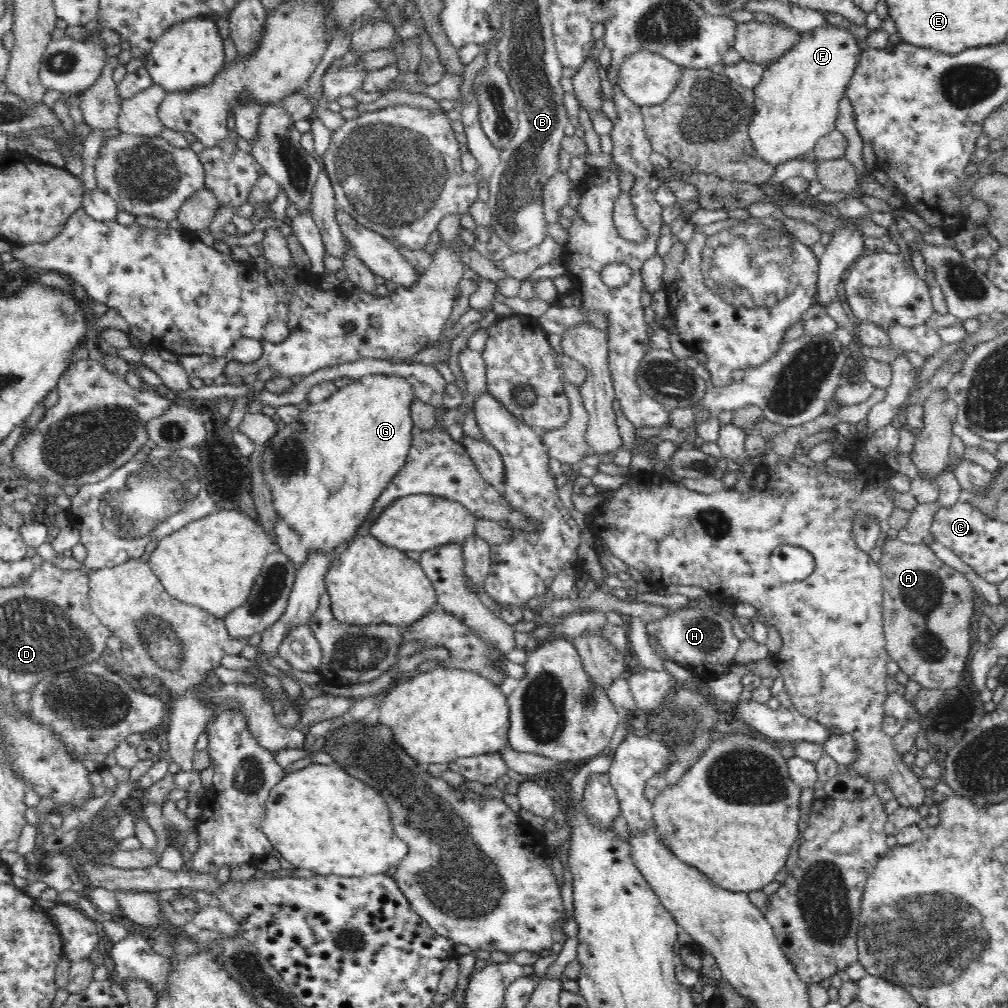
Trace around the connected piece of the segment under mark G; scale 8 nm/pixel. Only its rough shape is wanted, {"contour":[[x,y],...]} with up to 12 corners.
{"contour":[[410,382],[304,402],[264,447],[276,514],[329,553],[412,446]]}

